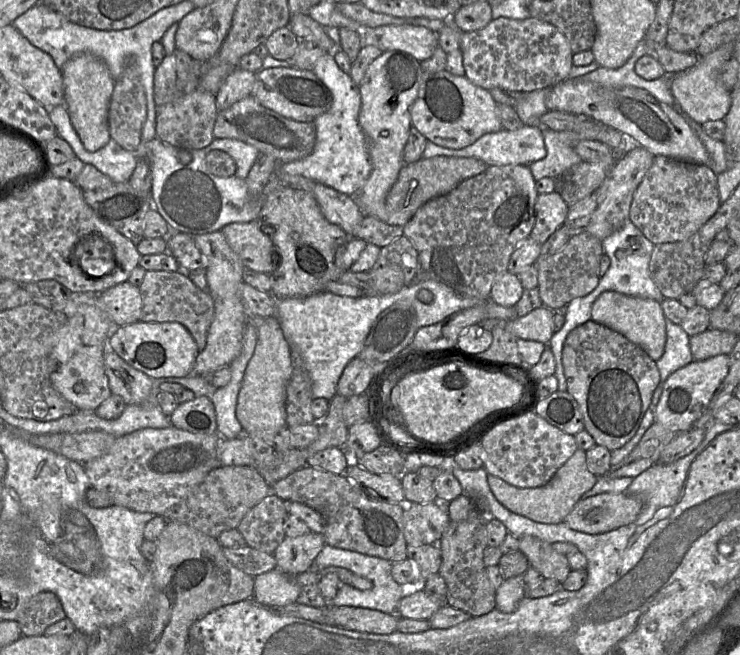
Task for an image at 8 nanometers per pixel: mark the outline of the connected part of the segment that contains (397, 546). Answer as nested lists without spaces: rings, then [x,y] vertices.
[[[306,465],[273,484],[271,491],[283,501],[300,502],[318,511],[325,521],[323,535],[327,545],[383,558],[392,563],[408,558],[407,543],[403,533],[404,505],[369,496],[344,474],[337,475]]]

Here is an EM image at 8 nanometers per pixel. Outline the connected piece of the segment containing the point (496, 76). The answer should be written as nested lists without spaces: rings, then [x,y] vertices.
[[[530,16],[524,20],[497,18],[484,28],[461,35],[464,76],[486,90],[500,87],[532,92],[549,89],[569,78],[572,52],[565,36],[550,23]]]

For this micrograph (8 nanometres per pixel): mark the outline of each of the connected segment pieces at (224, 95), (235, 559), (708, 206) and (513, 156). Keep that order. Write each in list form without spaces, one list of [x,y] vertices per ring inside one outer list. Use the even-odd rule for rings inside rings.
[[[236,67],[224,80],[216,96],[218,110],[225,110],[234,103],[253,95],[256,73]]]
[[[248,545],[241,548],[223,548],[223,553],[231,564],[252,577],[257,577],[277,568],[273,555]]]
[[[656,156],[634,194],[630,219],[655,245],[679,242],[697,233],[720,205],[718,174],[710,167]]]
[[[523,124],[521,128],[514,131],[502,128],[497,132],[485,134],[471,145],[461,149],[442,147],[427,140],[422,158],[428,159],[436,156],[475,157],[484,161],[488,166],[501,166],[535,162],[543,159],[546,154],[544,135],[540,126]]]

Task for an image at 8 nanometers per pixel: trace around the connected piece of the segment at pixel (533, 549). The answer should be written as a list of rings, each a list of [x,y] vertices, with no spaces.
[[[526,535],[519,539],[519,551],[527,558],[530,567],[545,578],[556,580],[560,586],[572,571],[564,554],[556,552],[552,544]]]

